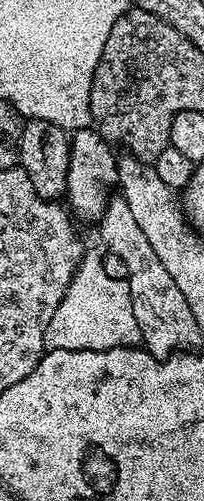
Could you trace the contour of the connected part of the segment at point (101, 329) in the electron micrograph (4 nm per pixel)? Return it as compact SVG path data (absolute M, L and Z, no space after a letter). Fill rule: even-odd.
M84 254L79 268L61 297L53 317L45 329L44 344L50 350L104 351L118 347L138 347L142 344L141 328L133 317L133 301L126 279L109 277L105 273L104 256Z

